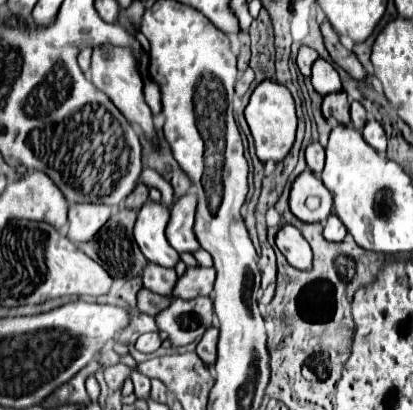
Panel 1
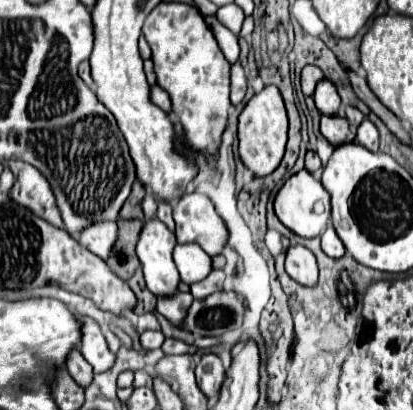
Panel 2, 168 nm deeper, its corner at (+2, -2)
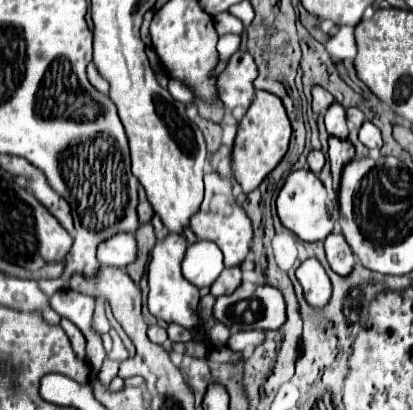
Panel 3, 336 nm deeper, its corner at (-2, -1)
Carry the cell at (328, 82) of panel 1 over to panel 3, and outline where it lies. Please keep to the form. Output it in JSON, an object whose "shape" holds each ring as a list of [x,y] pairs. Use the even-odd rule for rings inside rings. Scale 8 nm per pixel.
{"shape":[[[333,103],[325,113],[325,127],[331,137],[347,139],[347,123],[345,123],[345,109],[339,103]]]}

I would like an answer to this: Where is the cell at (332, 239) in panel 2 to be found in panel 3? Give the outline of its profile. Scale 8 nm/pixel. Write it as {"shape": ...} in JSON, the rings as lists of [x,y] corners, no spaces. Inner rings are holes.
{"shape":[[[331,233],[325,239],[325,253],[327,253],[327,261],[329,267],[339,273],[339,275],[349,275],[353,271],[355,265],[355,255],[351,255],[347,241],[343,239],[341,233]]]}

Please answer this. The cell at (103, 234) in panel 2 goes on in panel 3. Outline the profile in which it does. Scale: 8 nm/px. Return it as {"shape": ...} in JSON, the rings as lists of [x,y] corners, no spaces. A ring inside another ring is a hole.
{"shape":[[[119,233],[97,247],[97,259],[107,267],[125,269],[135,261],[137,243],[131,233]]]}

